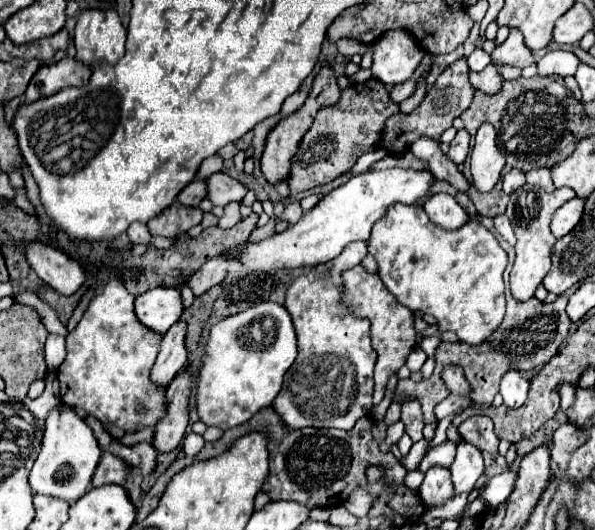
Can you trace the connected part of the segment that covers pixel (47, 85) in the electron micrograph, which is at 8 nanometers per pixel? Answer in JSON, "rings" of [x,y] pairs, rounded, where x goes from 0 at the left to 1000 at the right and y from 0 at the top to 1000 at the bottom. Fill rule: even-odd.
{"rings":[[[103,111],[86,123],[72,123],[49,157],[42,172],[42,198],[86,183],[89,175],[99,175],[113,164],[139,164],[150,157],[153,130],[146,123],[136,123],[126,111]]]}

